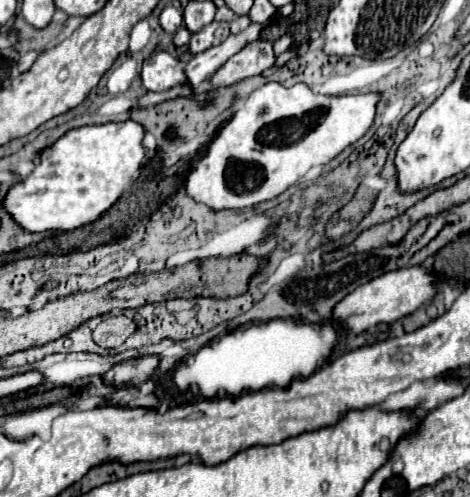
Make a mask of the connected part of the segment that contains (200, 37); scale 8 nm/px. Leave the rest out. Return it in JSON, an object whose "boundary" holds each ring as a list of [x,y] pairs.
{"boundary":[[[210,22],[208,26],[204,26],[198,34],[192,34],[190,38],[190,52],[198,54],[204,52],[208,48],[214,48],[218,44],[222,44],[230,34],[230,24],[228,22]]]}

